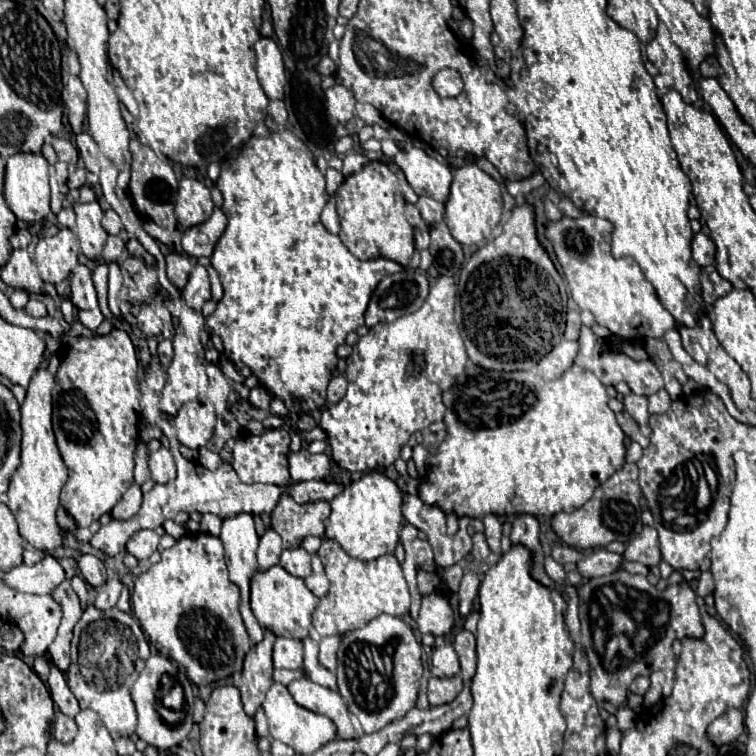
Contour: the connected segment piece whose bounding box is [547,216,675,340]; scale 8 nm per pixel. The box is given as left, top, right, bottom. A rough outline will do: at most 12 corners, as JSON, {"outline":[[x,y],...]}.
{"outline":[[599,216],[547,224],[579,310],[621,338],[675,328]]}

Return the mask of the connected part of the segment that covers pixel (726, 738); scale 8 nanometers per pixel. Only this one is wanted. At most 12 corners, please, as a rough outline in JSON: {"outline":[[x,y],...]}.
{"outline":[[729,708],[709,726],[717,746],[745,730],[743,712]]}

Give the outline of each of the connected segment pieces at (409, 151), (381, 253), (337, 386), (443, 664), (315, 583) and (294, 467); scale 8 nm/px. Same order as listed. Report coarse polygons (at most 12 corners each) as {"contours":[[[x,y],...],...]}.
{"contours":[[[421,148],[395,154],[417,196],[445,202],[451,172]],[[369,162],[335,194],[359,260],[407,266],[414,228],[397,176]],[[345,376],[331,378],[327,400],[331,404],[345,396]],[[451,644],[433,652],[431,674],[457,676],[461,670]],[[311,554],[311,574],[305,586],[325,596],[329,580],[317,554]],[[299,450],[289,454],[295,482],[325,480],[329,456]]]}

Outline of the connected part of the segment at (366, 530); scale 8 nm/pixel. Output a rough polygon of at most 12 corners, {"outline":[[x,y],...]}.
{"outline":[[369,472],[331,500],[325,536],[357,560],[393,554],[401,490]]}

